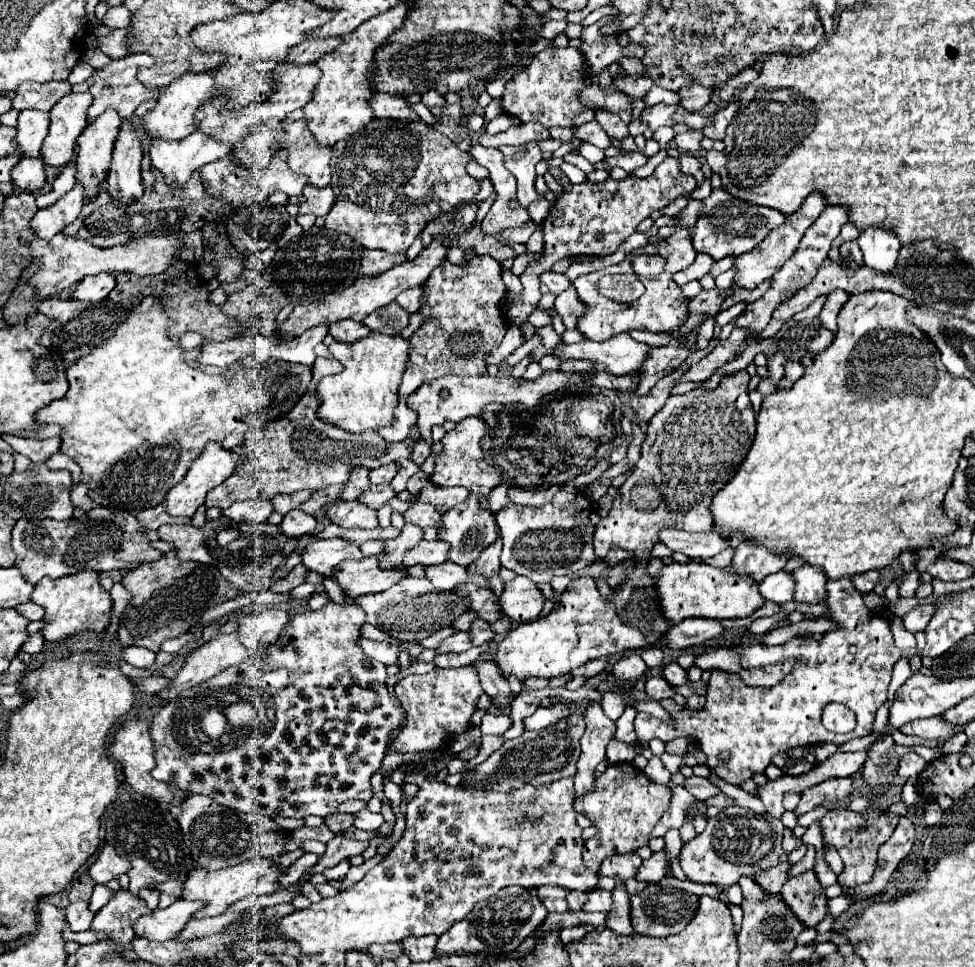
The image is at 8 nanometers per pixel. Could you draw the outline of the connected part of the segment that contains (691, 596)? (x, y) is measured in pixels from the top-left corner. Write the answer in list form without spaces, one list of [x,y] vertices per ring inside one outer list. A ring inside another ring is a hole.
[[[671,563],[665,565],[657,577],[657,589],[661,595],[661,607],[665,617],[675,625],[687,617],[711,617],[711,619],[737,619],[749,617],[765,605],[759,591],[759,583],[751,575],[735,573],[729,567],[711,567],[707,563]]]

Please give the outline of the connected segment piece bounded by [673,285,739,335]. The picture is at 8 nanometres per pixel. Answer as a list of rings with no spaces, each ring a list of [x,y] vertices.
[[[731,285],[731,289],[727,293],[719,291],[719,289],[711,289],[711,291],[701,291],[697,297],[693,297],[689,301],[689,319],[685,323],[685,327],[681,327],[681,331],[673,331],[673,335],[683,335],[693,331],[697,325],[701,325],[707,317],[715,317],[721,311],[721,305],[727,297],[735,295],[739,291],[737,285]]]

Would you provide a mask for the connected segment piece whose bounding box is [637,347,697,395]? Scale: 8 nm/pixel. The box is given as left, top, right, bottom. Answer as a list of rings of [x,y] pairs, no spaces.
[[[653,347],[653,351],[649,351],[645,367],[639,369],[645,379],[641,379],[641,391],[637,391],[637,395],[649,393],[659,379],[671,375],[671,371],[689,357],[689,351],[695,349],[697,347]]]

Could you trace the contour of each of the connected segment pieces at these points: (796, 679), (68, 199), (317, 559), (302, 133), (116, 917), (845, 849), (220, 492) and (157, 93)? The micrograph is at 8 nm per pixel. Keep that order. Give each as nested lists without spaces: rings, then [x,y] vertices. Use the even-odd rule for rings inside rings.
[[[833,579],[827,583],[827,603],[831,617],[837,619],[843,629],[835,633],[825,633],[821,641],[812,637],[794,638],[779,647],[761,647],[753,641],[739,641],[741,649],[741,667],[765,667],[779,663],[791,657],[801,659],[799,663],[779,685],[771,689],[743,685],[743,679],[733,673],[719,669],[711,671],[711,681],[707,687],[707,703],[699,711],[683,709],[673,715],[675,727],[667,727],[657,717],[647,713],[637,713],[635,733],[637,741],[651,741],[659,737],[663,743],[675,737],[693,737],[697,739],[701,751],[707,755],[707,765],[721,779],[741,785],[747,779],[753,779],[755,773],[763,773],[771,763],[771,757],[779,751],[785,753],[795,747],[807,747],[815,743],[835,743],[843,745],[855,737],[865,737],[871,731],[875,711],[887,701],[887,687],[891,681],[893,665],[903,657],[913,657],[915,649],[897,649],[893,643],[891,623],[881,613],[869,611],[855,591],[851,579]],[[849,645],[857,645],[857,653],[851,655]],[[825,703],[843,703],[857,715],[857,727],[853,733],[837,735],[829,733],[821,725],[821,711]],[[727,751],[729,761],[721,761],[719,755]]]
[[[77,183],[55,205],[51,205],[47,209],[39,209],[35,213],[35,217],[31,219],[31,227],[35,229],[35,233],[41,239],[49,241],[55,233],[59,233],[65,225],[73,223],[79,217],[83,205],[85,205],[85,187],[81,183]]]
[[[333,537],[333,539],[319,539],[319,541],[311,541],[305,547],[305,557],[303,563],[307,569],[321,573],[323,577],[329,577],[333,573],[333,569],[345,561],[345,559],[363,559],[365,555],[361,553],[361,549],[343,539],[343,537]]]
[[[303,109],[289,113],[281,125],[287,131],[287,139],[281,147],[289,151],[289,167],[307,175],[311,185],[327,187],[331,183],[331,169],[327,165],[333,155],[333,147],[321,145],[313,139],[313,133],[307,129],[307,121],[303,117]]]
[[[121,889],[101,911],[95,913],[91,929],[105,931],[109,939],[119,945],[119,951],[123,951],[125,945],[129,945],[135,937],[133,923],[149,913],[151,909],[139,895],[131,893],[129,889]]]
[[[833,809],[821,819],[821,831],[823,831],[823,841],[825,841],[823,853],[827,853],[827,847],[835,847],[845,863],[845,871],[839,877],[841,885],[855,887],[855,885],[863,885],[871,881],[877,867],[877,851],[885,843],[885,839],[893,835],[897,821],[899,821],[897,815],[881,815],[871,825],[867,823],[865,815],[859,815],[847,809]]]
[[[317,357],[313,365],[313,381],[307,389],[307,395],[289,411],[289,415],[267,423],[265,431],[257,439],[245,441],[241,447],[243,461],[229,479],[225,479],[221,485],[211,489],[205,499],[205,507],[219,507],[221,511],[229,509],[235,501],[245,499],[273,499],[279,493],[293,493],[301,489],[323,489],[333,483],[347,483],[355,467],[365,467],[369,471],[387,465],[391,461],[397,463],[399,471],[395,479],[391,481],[391,487],[401,493],[409,481],[409,477],[419,472],[421,467],[411,461],[413,445],[421,441],[419,427],[413,425],[409,429],[409,435],[399,443],[385,443],[383,437],[377,431],[367,431],[365,435],[349,435],[347,431],[341,431],[337,427],[329,427],[327,423],[321,423],[315,417],[313,403],[317,403],[317,397],[313,395],[317,383],[327,377],[333,371],[341,371],[337,367],[335,359],[323,359]]]
[[[135,53],[129,55],[125,59],[117,59],[111,61],[107,67],[101,67],[99,73],[93,73],[93,85],[91,85],[91,95],[93,95],[93,105],[89,107],[89,121],[97,119],[97,115],[101,115],[107,107],[117,109],[117,113],[121,117],[129,117],[133,115],[133,111],[145,103],[145,101],[159,101],[161,97],[161,89],[163,87],[147,87],[137,79],[137,71],[139,67],[155,67],[157,59],[149,53]]]

